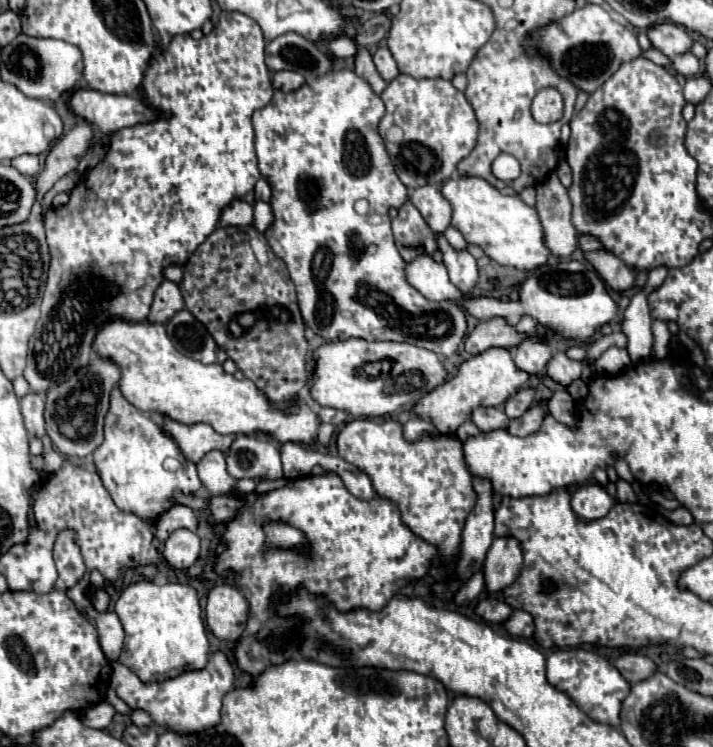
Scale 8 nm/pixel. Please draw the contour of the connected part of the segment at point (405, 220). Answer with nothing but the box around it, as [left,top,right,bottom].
[392,199,438,261]

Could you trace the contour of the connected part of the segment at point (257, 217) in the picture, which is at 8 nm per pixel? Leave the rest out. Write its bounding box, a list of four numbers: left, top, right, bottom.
[254,201,272,233]

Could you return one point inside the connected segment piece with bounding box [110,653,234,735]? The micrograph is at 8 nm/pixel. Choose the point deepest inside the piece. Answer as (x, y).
(191, 702)

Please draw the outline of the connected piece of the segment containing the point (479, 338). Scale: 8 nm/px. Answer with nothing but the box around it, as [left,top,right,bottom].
[466,317,526,355]

